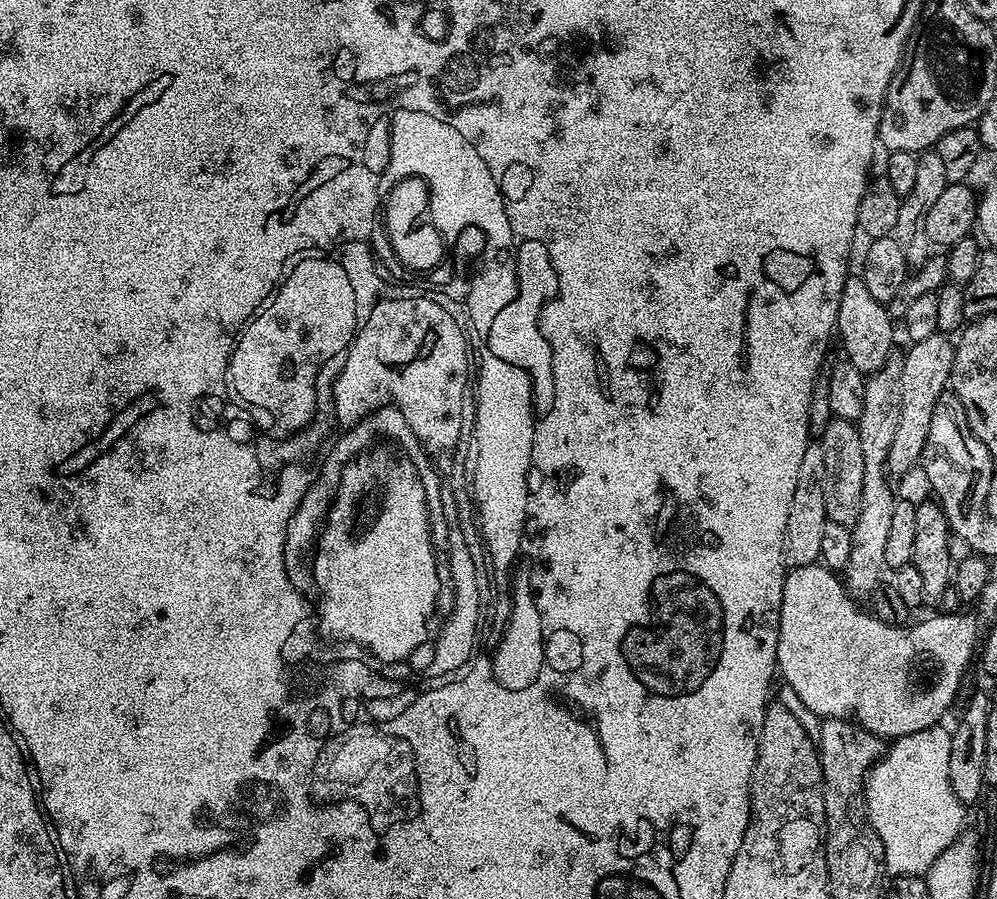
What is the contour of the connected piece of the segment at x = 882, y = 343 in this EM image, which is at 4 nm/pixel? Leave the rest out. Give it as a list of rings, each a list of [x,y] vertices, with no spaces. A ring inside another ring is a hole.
[[[849,275],[847,282],[842,286],[842,302],[838,302],[835,326],[838,340],[840,336],[841,342],[844,343],[843,355],[846,359],[865,374],[880,371],[893,355],[892,328],[894,321],[890,318],[887,307],[878,302],[878,298],[870,295],[870,289],[860,275]]]

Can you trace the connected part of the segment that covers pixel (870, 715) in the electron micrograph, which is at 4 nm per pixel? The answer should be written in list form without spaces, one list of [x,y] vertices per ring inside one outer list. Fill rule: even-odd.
[[[823,563],[807,564],[801,568],[791,569],[785,575],[784,585],[782,586],[782,606],[780,607],[780,625],[778,626],[778,646],[774,653],[774,664],[784,675],[784,680],[788,683],[788,688],[797,697],[795,698],[799,704],[806,706],[806,710],[810,710],[814,715],[827,718],[829,720],[844,720],[847,722],[855,722],[864,731],[870,733],[885,742],[897,740],[899,736],[906,734],[914,734],[918,730],[926,730],[927,728],[937,727],[941,723],[940,720],[948,712],[948,707],[956,700],[956,695],[960,692],[960,683],[964,680],[964,671],[968,668],[968,663],[973,663],[974,657],[978,652],[978,632],[976,636],[976,620],[975,615],[964,616],[965,614],[957,614],[955,612],[945,612],[943,614],[935,614],[929,620],[924,620],[921,624],[915,622],[909,623],[907,626],[893,626],[882,622],[871,611],[865,610],[860,612],[860,608],[856,604],[851,592],[844,587],[843,579],[837,573],[831,572],[825,568]]]

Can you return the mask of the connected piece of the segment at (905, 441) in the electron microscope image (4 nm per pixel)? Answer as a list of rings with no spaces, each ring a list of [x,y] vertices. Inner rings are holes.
[[[939,330],[930,334],[930,338],[915,341],[911,347],[900,363],[900,417],[898,427],[894,430],[894,442],[890,442],[887,467],[893,477],[904,476],[912,467],[920,464],[920,455],[926,446],[926,434],[930,434],[934,402],[938,402],[940,395],[949,387],[954,366],[956,345]]]

